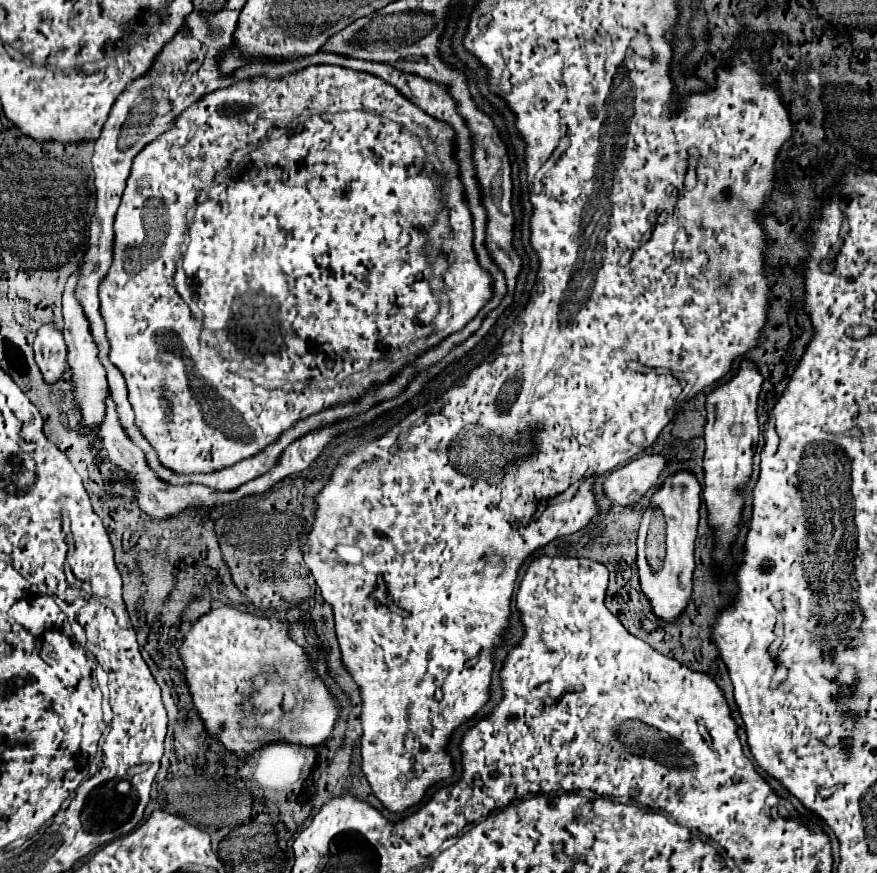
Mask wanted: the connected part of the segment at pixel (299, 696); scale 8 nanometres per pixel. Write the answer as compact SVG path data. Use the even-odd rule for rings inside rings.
M221 607L201 617L197 625L193 625L181 647L187 683L201 719L211 731L211 737L221 741L229 751L237 753L239 759L244 759L251 753L248 752L246 740L242 738L245 731L249 731L252 738L261 742L289 741L301 745L317 745L329 737L337 719L337 707L333 705L327 687L319 681L311 660L305 659L301 647L293 639L289 639L287 629L287 621L253 617L235 607Z

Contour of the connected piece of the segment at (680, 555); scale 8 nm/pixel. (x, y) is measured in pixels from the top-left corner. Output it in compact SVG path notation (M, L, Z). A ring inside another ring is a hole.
M679 471L671 479L665 479L663 485L653 493L651 507L645 509L639 537L637 537L637 567L639 567L639 579L641 589L649 597L653 613L665 621L673 621L689 603L691 597L691 575L693 575L693 545L697 537L697 521L699 521L699 505L701 505L701 485L697 481L697 475L693 471ZM655 511L661 511L667 525L667 555L663 559L663 565L659 571L651 571L651 565L645 555L645 537L647 527L655 515Z

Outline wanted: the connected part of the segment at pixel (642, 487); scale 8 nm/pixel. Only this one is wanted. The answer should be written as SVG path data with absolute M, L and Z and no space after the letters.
M643 455L633 459L621 469L611 471L603 483L603 491L611 503L633 505L637 503L665 467L665 457L661 455Z

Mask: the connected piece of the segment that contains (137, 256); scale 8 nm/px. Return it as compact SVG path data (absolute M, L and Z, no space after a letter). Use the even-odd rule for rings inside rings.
M337 65L337 67L321 67L321 71L325 71L325 75L321 75L321 79L325 79L325 87L329 87L329 99L325 99L325 107L349 107L349 109L353 109L353 105L355 105L355 103L357 103L357 107L363 107L363 109L367 109L367 111L363 111L363 109L357 109L357 111L337 111L337 113L313 113L313 115L311 115L311 117L309 117L309 119L305 119L305 121L303 121L303 123L299 123L299 125L297 125L297 127L295 127L295 131L287 131L287 133L283 133L283 135L281 135L281 137L275 137L275 139L273 139L273 137L271 137L271 139L267 139L267 141L263 141L263 143L261 143L261 145L259 145L259 147L257 147L257 149L251 149L251 151L249 151L249 156L248 156L248 155L246 155L246 154L247 154L247 153L248 153L248 152L247 152L247 151L246 151L246 150L245 150L245 149L239 149L239 147L249 147L249 143L251 143L251 145L257 145L257 143L259 143L259 141L261 141L261 139L265 139L265 137L267 137L267 135L271 135L271 131L273 131L273 129L275 129L275 127L277 127L277 79L269 79L269 77L253 77L253 79L243 79L243 81L239 81L239 83L235 83L235 85L231 85L231 87L225 87L225 89L217 89L217 91L211 91L211 93L209 93L209 95L203 95L203 97L201 97L201 99L199 99L199 101L195 101L195 103L191 103L191 105L189 105L189 107L187 107L187 109L185 109L185 113L181 113L181 115L179 115L179 117L177 117L177 119L175 119L175 121L173 121L173 123L171 123L171 125L169 125L169 129L167 129L167 131L163 131L163 133L161 133L161 135L159 135L159 137L155 137L155 139L153 139L153 141L151 141L151 143L147 143L147 145L145 145L145 147L143 147L143 149L141 149L141 153L139 153L139 155L137 155L137 157L135 157L135 159L133 159L133 167L131 167L131 173L129 173L129 179L127 179L127 187L125 187L125 191L123 191L123 199L121 199L121 205L119 205L119 211L117 211L117 215L115 215L115 223L113 223L113 227L115 227L115 237L113 237L113 263L111 263L111 267L109 267L109 271L107 271L107 275L105 275L105 277L103 277L103 279L101 279L101 283L99 283L99 301L101 301L101 315L103 315L103 321L105 321L105 329L107 329L107 341L109 341L109 361L111 361L111 363L113 363L113 365L115 365L115 367L117 367L117 369L119 369L119 371L121 371L121 373L123 373L123 377L125 377L125 383L127 383L127 393L129 393L129 403L131 403L131 407L133 407L133 411L135 411L135 425L137 425L137 427L139 427L139 431L141 431L141 433L143 433L143 437L145 437L145 439L147 439L147 441L149 441L149 445L151 445L151 447L153 447L153 449L155 449L155 451L157 451L157 455L159 455L159 461L161 461L161 463L163 463L163 465L165 465L165 467L167 467L167 469L171 469L171 471L173 471L173 473L179 473L179 475L191 475L191 473L215 473L215 471L221 471L221 469L223 469L223 467L225 467L225 469L227 469L227 467L231 467L231 465L235 465L235 463L237 463L237 461L243 461L243 459L249 459L249 457L255 457L255 455L259 455L259 453L261 453L261 451L263 451L263 449L265 449L265 447L269 447L269 445L273 445L273 443L277 443L277 439L279 439L279 437L281 437L281 433L283 433L283 431L287 431L287 429L291 429L291 427L293 427L293 425L295 425L295 423L297 423L297 421L301 421L301 419L307 419L307 417L311 417L311 415L313 415L313 413L319 413L319 411L323 411L323 409L325 409L325 408L327 408L327 407L331 407L331 406L332 406L332 405L337 405L337 404L338 404L338 403L343 403L343 402L348 402L348 401L352 401L352 402L355 402L355 401L357 401L357 400L358 400L358 399L361 399L361 397L363 397L363 395L365 395L365 392L366 392L366 391L367 391L367 390L368 390L368 389L370 389L370 388L372 388L372 387L374 387L374 386L376 386L376 385L378 385L378 384L380 384L380 383L387 383L387 381L391 381L391 377L392 377L392 376L393 376L393 375L395 375L395 374L396 374L396 373L397 373L397 372L398 372L398 371L399 371L399 370L400 370L400 369L401 369L401 368L403 368L403 367L404 367L404 366L405 366L405 365L406 365L406 364L408 364L408 363L410 363L410 362L412 362L412 361L413 361L413 360L414 360L414 359L415 359L415 358L416 358L416 356L417 356L417 355L419 355L419 354L420 354L420 353L422 353L422 352L424 352L424 351L425 351L425 350L427 350L427 349L429 349L429 348L431 348L431 347L434 347L434 346L436 346L436 345L437 345L437 344L438 344L438 343L439 343L439 342L440 342L440 341L441 341L441 340L442 340L442 339L443 339L443 338L445 338L445 337L447 337L447 336L448 336L448 335L450 335L450 334L452 334L452 333L455 333L455 331L461 331L461 329L463 329L463 327L465 327L465 325L467 325L467 323L469 323L469 321L471 321L471 319L475 319L475 315L477 315L477 313L479 313L479 311L481 311L481 309L483 309L483 307L485 307L485 305L487 305L487 301L491 301L491 297L493 297L493 277L491 277L491 273L489 273L489 271L485 271L485 269L483 269L483 267L481 267L481 265L479 265L479 259L477 259L477 253L475 253L475 249L473 249L473 215L471 215L471 211L469 211L469 207L467 207L467 199L465 199L465 197L464 197L464 193L463 193L463 186L462 186L462 184L461 184L461 181L459 181L459 165L457 165L457 159L455 159L455 155L453 155L453 153L455 153L455 141L453 141L453 139L455 139L455 133L453 133L453 127L449 127L449 123L445 123L445 121L439 121L439 119L435 119L435 117L431 117L431 115L427 115L427 113L425 113L425 111L423 111L423 109L419 109L419 107L417 107L417 105L413 105L413 103L411 103L411 101L409 101L409 99L405 99L405 95L401 95L401 93L399 93L399 91L397 91L397 89L395 89L395 87L393 87L393 85L391 85L391 83L385 83L385 81L383 81L383 79L377 79L377 75L371 75L371 73L363 73L363 71L353 71L353 69L347 69L347 67L339 67L339 65ZM385 111L397 111L397 113L403 113L403 115L409 115L409 117L411 117L411 119L413 119L413 121L415 121L415 123L419 123L419 125L425 125L425 127L427 127L427 129L429 129L429 131L427 131L427 133L429 133L429 137L435 137L435 141L437 141L437 139L441 139L441 143L439 143L439 145L437 145L437 157L439 157L439 161L441 161L441 173L443 173L443 175L445 175L445 207L451 207L451 213L449 213L449 219L451 219L451 227L453 227L453 237L451 237L451 239L447 239L447 241L445 241L445 249L447 249L447 251L453 251L453 255L455 255L455 261L453 261L453 263L451 263L451 269L449 269L449 275L447 275L447 277L445 277L445 283L447 283L447 287L449 287L449 289L451 289L451 291L449 291L449 303L451 303L451 309L449 309L449 311L451 311L451 315L453 315L453 317L451 317L451 321L449 321L449 325L448 325L448 327L447 327L447 328L446 328L446 329L445 329L445 330L443 330L443 331L441 331L441 332L437 332L437 333L436 333L436 334L432 334L432 335L431 335L431 333L433 333L433 331L435 331L435 317L437 317L437 313L439 313L439 309L441 309L441 301L439 301L439 295L437 295L437 291L435 291L435 289L433 289L433 287L431 287L431 281L433 281L433 279L435 279L435 277L433 277L433 267L431 267L431 259L429 259L429 253L427 253L427 241L429 241L429 237L427 237L427 233L425 233L425 225L433 225L433 223L437 223L437 219L439 219L439 215L441 215L441 211L443 211L443 201L441 201L441 199L439 199L439 197L437 197L437 195L439 195L439 193L441 193L441 185L443 185L443 183L439 183L439 181L437 181L437 177L441 177L441 175L431 175L431 173L429 173L429 171L427 171L427 169L425 169L425 151L423 151L423 149L421 149L421 139L419 139L419 135L415 135L415 133L411 133L411 131L409 131L409 129L405 129L405 127L403 127L403 125L401 125L401 123L397 123L397 121L393 121L393 119L389 119L389 117L383 117L383 115L377 115L377 113L385 113ZM235 149L238 149L238 150L243 150L243 151L244 151L244 152L243 152L243 153L242 153L242 154L240 154L240 155L242 155L242 156L247 156L247 157L245 157L245 159L243 159L243 163L239 163L239 164L234 164L234 163L233 163L233 162L231 162L231 163L230 163L230 168L232 168L232 172L233 172L233 175L231 175L231 177L229 177L229 179L227 179L227 181L225 181L225 183L221 183L221 185L213 185L213 187L211 187L211 189L209 189L209 191L207 191L207 199L205 199L205 201L203 201L203 203L199 203L199 205L197 205L197 209L195 209L195 215L193 215L193 223L191 223L191 225L189 225L189 223L187 223L187 209L189 209L189 207L191 207L191 205L195 205L195 199L197 199L197 195L199 195L199 191L201 191L201 189L205 189L205 187L209 187L209 185L211 185L211 183L213 183L213 177L215 177L215 173L217 173L217 171L219 171L219 169L225 169L225 167L227 167L227 163L229 163L229 159L231 159L231 155L233 155L233 151L235 151ZM187 229L189 229L189 245L187 245L187 251L185 251L185 255L183 255L183 260L182 260L182 259L181 259L181 260L180 260L180 261L179 261L179 257L181 257L181 253L183 253L183 239L185 239L185 231L187 231ZM173 273L175 273L175 274L174 274L174 284L175 284L175 287L176 287L176 289L177 289L177 291L178 291L178 293L179 293L179 294L180 294L180 295L185 295L185 296L190 296L190 295L192 295L192 296L194 296L194 293L190 293L190 292L191 292L191 291L195 291L195 293L197 293L197 301L201 301L201 309L203 309L203 311L213 311L213 323L209 323L209 319L205 319L205 321L203 321L203 327L205 327L205 329L211 329L211 334L201 334L201 321L195 321L195 319L193 319L193 317L191 317L191 311L189 311L189 307L187 307L187 305L185 305L185 303L183 303L183 299L181 299L181 297L179 297L179 295L177 295L177 291L175 291L175 287L173 287ZM217 323L222 323L222 327L223 327L223 332L222 332L222 336L220 336L220 337L219 337L219 336L215 336L215 332L214 332L214 331L213 331L213 327L217 327ZM355 373L367 373L367 374L366 374L366 375L363 375L363 374L362 374L362 375L360 375L360 376L359 376L359 377L357 377L357 378L356 378L356 379L353 379L353 380L350 380L350 381L349 381L349 382L341 382L341 383L336 383L336 384L335 384L335 385L334 385L334 386L333 386L333 387L331 387L331 388L324 388L324 389L315 389L315 387L319 387L319 385L321 385L321 381L345 381L345 379L351 379L351 377L353 377L353 375L355 375ZM303 385L307 385L307 387L306 387L306 388L305 388L305 389L304 389L304 390L303 390L303 391L301 391L301 392L297 392L297 391L294 391L294 387L303 387Z

